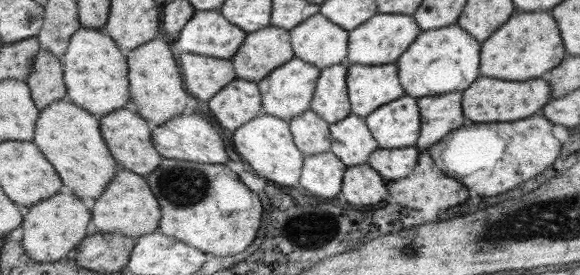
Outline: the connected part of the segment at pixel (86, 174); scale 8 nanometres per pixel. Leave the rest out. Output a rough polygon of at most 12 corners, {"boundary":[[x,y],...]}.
{"boundary":[[69,98],[41,110],[35,142],[82,198],[121,168],[101,117]]}

